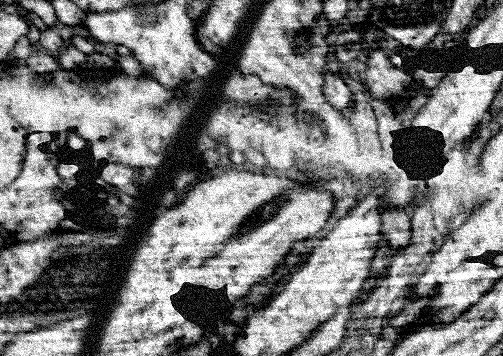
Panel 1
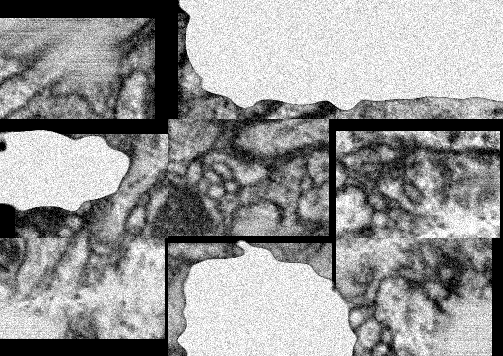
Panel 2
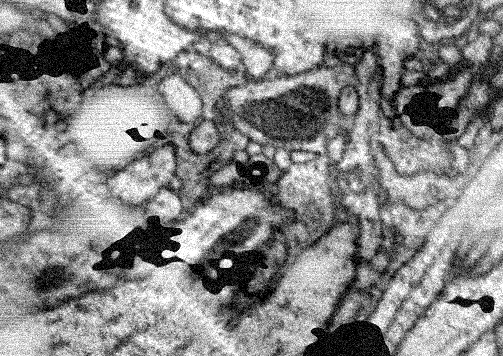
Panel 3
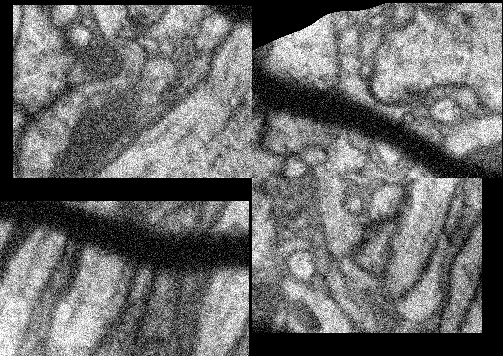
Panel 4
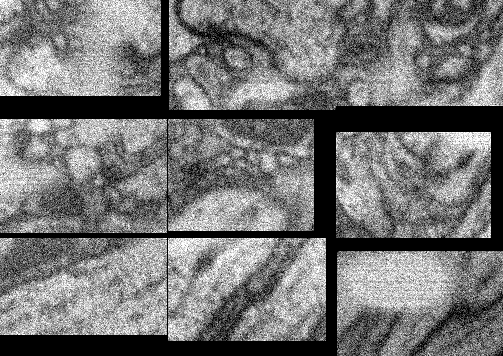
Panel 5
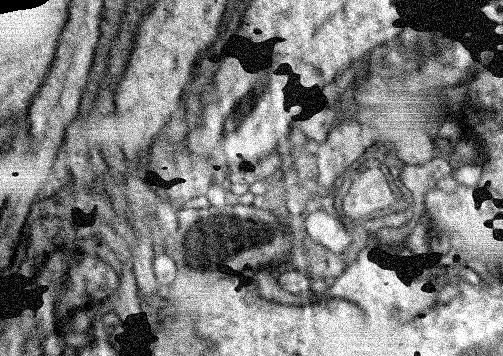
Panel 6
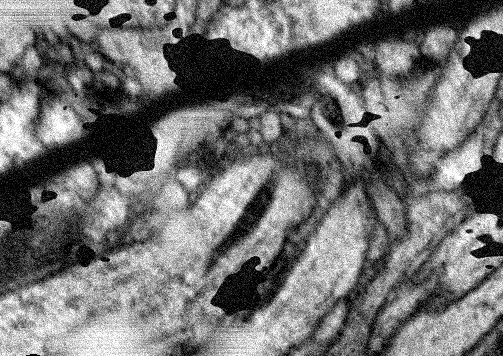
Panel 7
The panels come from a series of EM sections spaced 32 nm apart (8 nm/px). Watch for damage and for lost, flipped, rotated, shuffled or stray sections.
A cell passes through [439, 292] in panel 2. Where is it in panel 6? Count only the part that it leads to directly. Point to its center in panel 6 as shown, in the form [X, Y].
[468, 173]

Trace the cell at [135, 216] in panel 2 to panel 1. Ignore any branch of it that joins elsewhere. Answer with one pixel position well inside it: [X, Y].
[336, 91]

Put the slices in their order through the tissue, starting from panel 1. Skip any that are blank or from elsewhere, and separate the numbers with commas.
1, 7, 4, 5, 6, 3, 2

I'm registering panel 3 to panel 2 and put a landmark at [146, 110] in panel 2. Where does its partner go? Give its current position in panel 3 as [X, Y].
[349, 222]

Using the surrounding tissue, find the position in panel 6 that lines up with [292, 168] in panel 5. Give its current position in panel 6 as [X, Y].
[192, 197]

